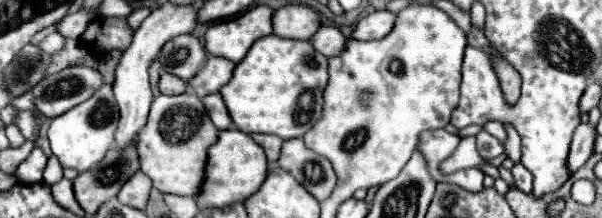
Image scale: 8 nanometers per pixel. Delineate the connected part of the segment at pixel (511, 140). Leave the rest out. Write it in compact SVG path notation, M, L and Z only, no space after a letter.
M507 126L507 134L509 134L507 144L505 144L507 154L509 154L509 158L511 158L513 162L519 162L519 158L521 158L521 142L519 142L519 134L517 134L511 126Z

